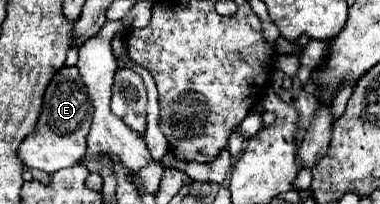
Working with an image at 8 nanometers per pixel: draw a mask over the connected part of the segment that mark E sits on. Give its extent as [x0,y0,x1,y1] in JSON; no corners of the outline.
[17,68,91,174]

